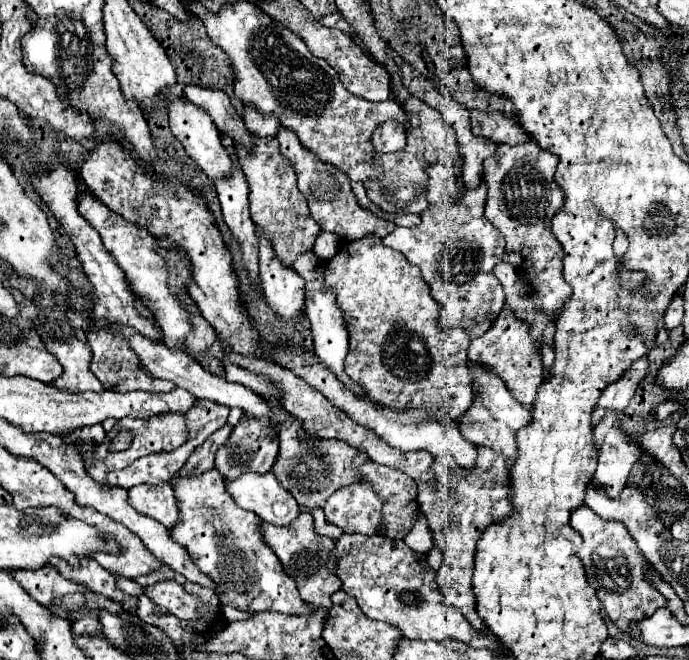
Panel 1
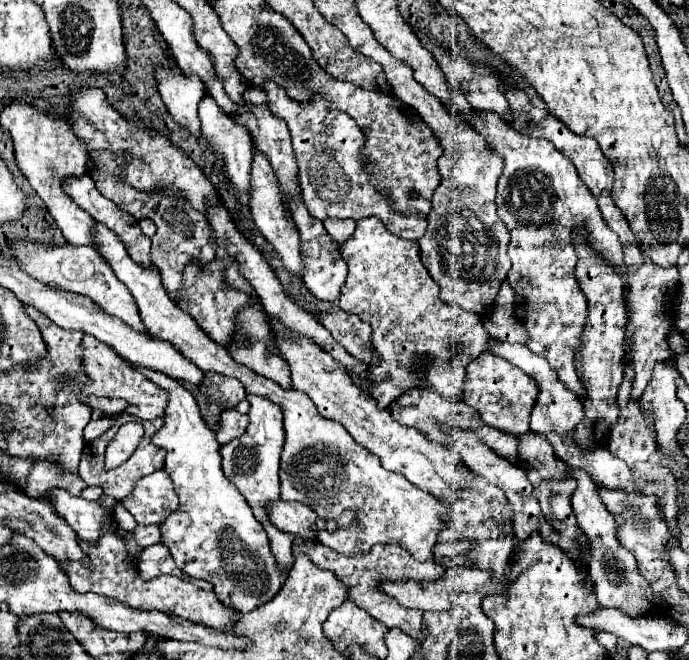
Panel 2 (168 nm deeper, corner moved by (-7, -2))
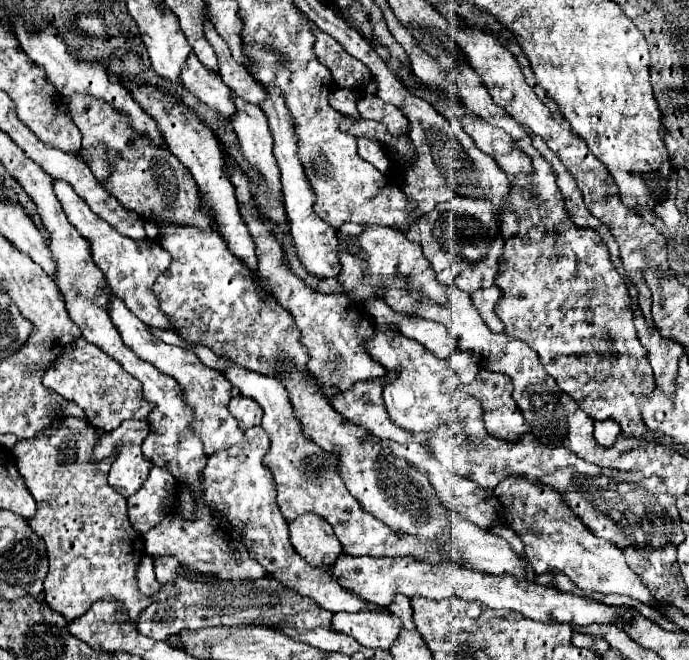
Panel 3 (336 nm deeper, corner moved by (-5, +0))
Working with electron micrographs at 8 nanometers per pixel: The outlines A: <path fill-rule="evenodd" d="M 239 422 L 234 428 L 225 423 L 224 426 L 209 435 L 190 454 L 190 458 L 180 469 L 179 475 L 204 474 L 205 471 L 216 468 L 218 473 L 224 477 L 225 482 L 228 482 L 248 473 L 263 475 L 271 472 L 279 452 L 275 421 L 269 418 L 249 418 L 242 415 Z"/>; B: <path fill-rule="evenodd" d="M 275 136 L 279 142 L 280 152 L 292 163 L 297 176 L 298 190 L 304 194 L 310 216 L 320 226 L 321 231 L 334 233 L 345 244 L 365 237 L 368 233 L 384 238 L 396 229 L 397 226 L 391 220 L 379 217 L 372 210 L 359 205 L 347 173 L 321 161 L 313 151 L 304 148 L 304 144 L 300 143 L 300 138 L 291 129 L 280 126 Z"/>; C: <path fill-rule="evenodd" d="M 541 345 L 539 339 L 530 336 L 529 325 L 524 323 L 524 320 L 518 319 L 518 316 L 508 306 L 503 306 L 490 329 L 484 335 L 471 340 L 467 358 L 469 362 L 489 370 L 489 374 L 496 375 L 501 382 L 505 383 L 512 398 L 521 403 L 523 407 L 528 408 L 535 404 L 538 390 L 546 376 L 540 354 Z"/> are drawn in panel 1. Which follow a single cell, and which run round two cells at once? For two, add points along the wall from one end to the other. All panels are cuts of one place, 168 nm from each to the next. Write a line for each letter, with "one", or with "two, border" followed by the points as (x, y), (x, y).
A: two, border (233, 428), (215, 452), (215, 467)
B: one
C: one

